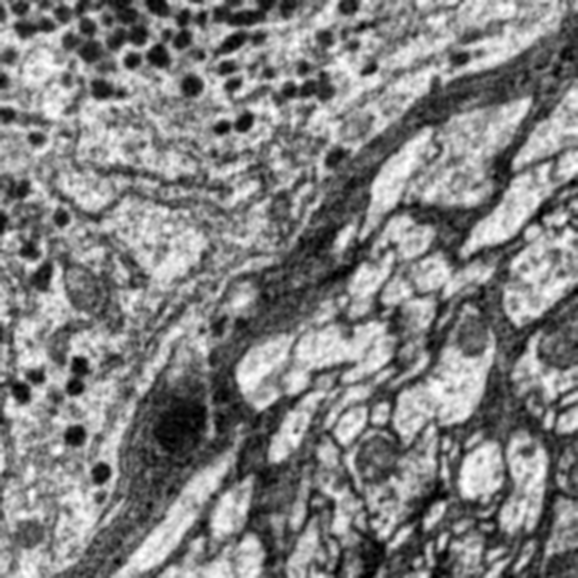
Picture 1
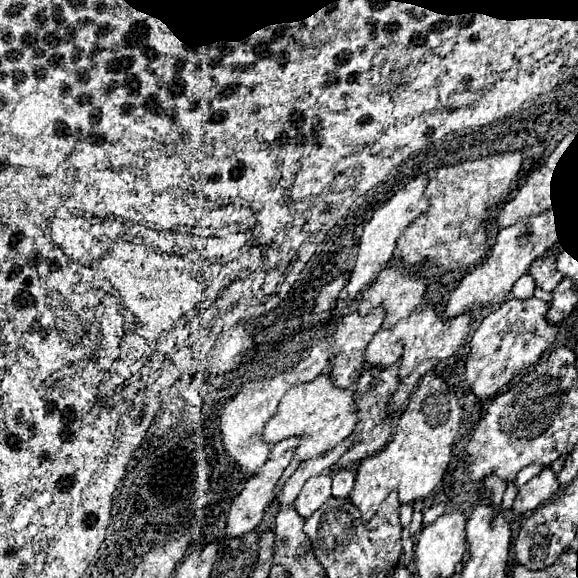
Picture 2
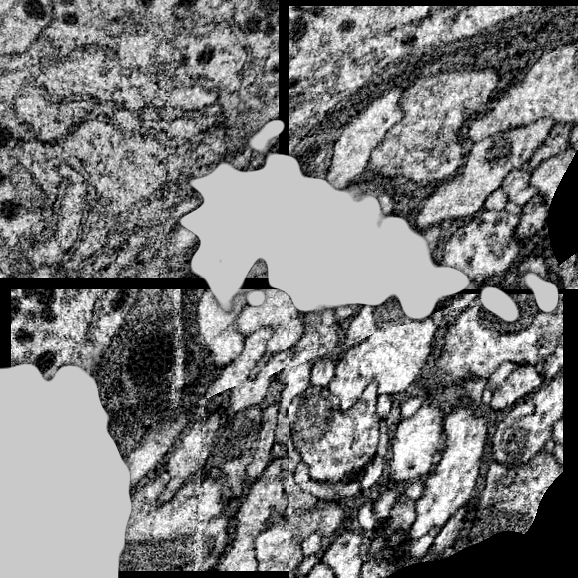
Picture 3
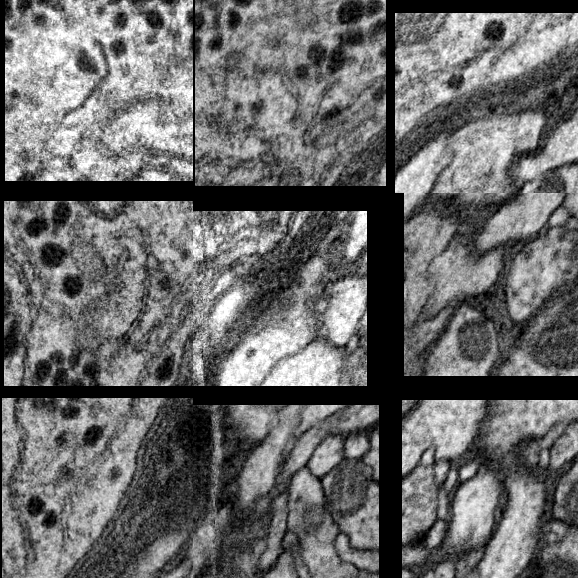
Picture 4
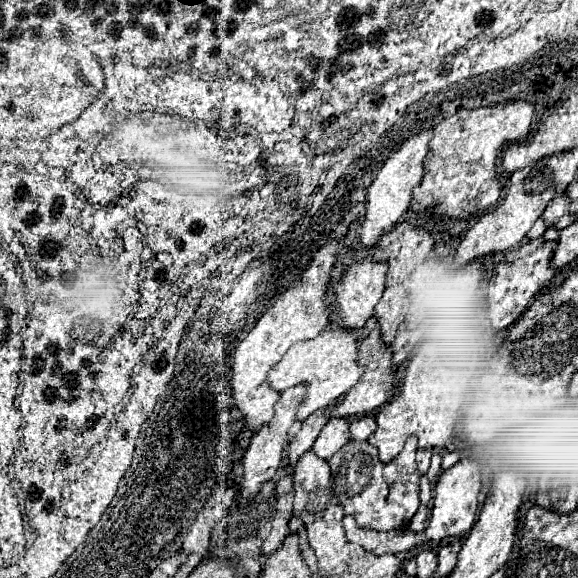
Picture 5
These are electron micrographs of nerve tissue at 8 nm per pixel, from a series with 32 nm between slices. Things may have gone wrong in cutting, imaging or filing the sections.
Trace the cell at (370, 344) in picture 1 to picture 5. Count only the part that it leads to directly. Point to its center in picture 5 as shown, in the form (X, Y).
(328, 366)

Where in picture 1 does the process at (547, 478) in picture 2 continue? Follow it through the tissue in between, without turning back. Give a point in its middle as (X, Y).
(574, 419)

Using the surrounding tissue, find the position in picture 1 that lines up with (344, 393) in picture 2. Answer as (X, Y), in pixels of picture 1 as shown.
(379, 324)

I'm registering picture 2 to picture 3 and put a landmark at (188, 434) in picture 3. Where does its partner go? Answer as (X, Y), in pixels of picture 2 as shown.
(184, 566)

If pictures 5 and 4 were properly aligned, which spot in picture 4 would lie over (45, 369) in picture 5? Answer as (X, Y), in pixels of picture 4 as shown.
(49, 377)

